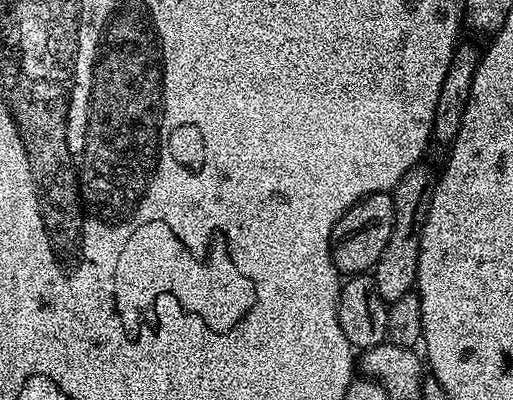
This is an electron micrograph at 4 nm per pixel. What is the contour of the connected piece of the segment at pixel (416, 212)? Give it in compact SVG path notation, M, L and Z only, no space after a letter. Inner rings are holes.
M427 162L410 166L406 174L392 189L394 202L394 230L390 234L390 242L386 242L386 250L382 250L382 258L378 258L371 278L376 283L380 299L385 305L398 302L402 294L413 291L416 286L416 271L418 270L418 250L420 249L420 235L422 226L426 222L428 207L432 201L432 190L438 179L437 173Z

